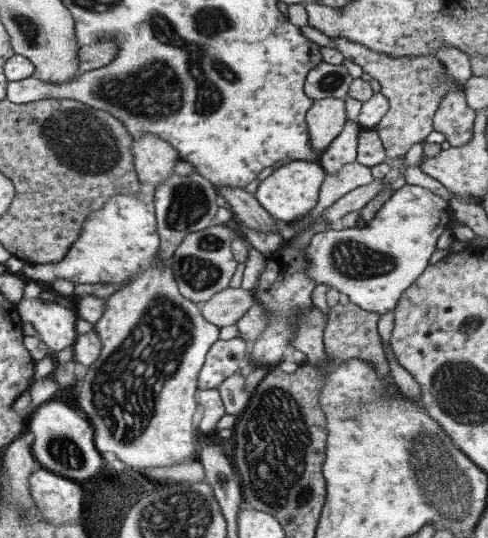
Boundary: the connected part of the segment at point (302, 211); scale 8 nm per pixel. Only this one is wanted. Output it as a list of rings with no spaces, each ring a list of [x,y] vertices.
[[[293,160],[275,169],[267,178],[264,178],[254,194],[275,218],[286,223],[294,222],[306,216],[318,205],[322,184],[327,174],[318,161]]]

